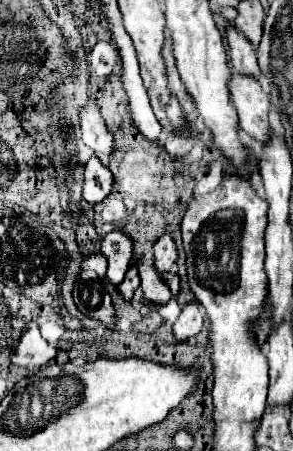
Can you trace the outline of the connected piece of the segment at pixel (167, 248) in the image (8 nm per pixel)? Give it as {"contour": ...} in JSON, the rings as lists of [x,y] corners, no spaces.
{"contour":[[[164,234],[158,238],[158,242],[154,244],[154,264],[158,268],[160,274],[168,272],[172,268],[172,264],[176,262],[178,252],[176,252],[176,244],[172,240],[170,234]]]}

